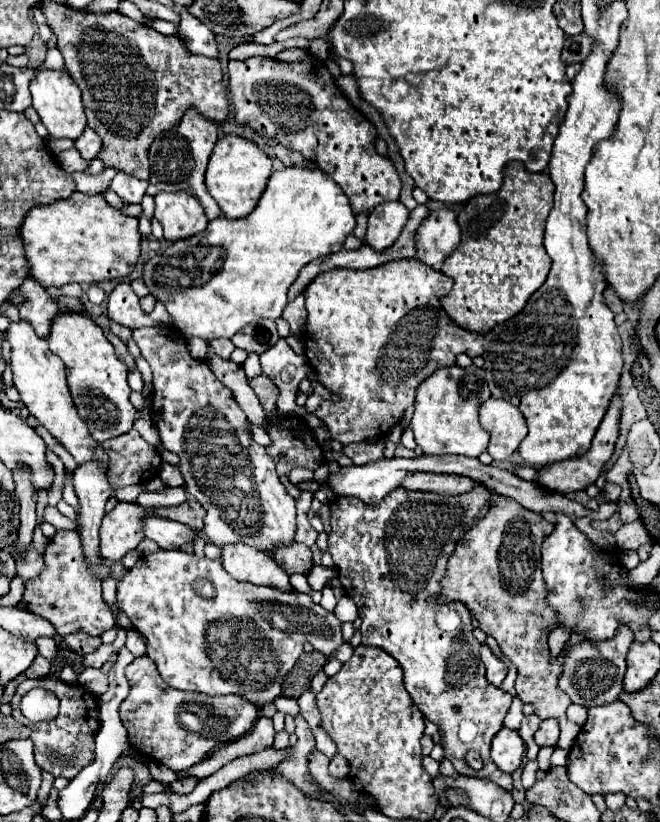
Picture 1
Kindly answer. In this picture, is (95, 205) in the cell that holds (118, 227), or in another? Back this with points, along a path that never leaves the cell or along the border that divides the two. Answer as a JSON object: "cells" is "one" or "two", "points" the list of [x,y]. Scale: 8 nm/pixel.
{"cells":"one","points":[[102,215]]}

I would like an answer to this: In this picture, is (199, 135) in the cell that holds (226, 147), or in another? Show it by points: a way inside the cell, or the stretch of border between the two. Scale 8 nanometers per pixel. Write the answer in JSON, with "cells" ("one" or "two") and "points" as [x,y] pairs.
{"cells":"two","points":[[222,134],[213,148],[204,177],[207,190],[219,205],[222,215]]}

